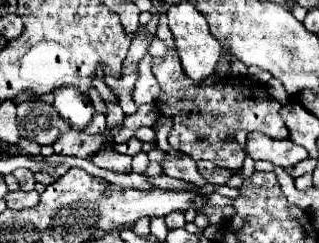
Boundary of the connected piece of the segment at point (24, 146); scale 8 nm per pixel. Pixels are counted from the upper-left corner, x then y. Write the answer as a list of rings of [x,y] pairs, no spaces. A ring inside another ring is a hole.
[[[20,138],[17,149],[26,155],[38,155],[41,151],[41,146],[30,139]]]

